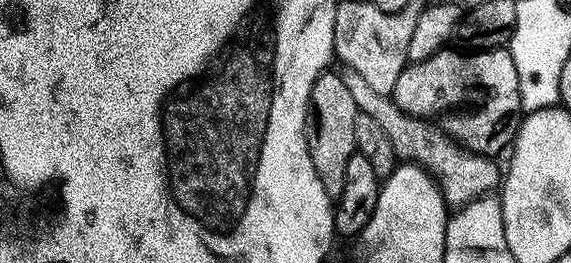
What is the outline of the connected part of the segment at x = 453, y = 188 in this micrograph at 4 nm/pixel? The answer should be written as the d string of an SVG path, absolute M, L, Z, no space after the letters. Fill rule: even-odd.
M341 68L339 70L342 83L350 91L354 98L357 110L370 119L378 122L378 127L386 131L386 139L390 139L390 147L394 147L397 158L404 163L421 165L426 172L436 181L436 186L442 191L444 203L449 207L468 205L474 199L489 196L492 189L501 184L502 169L495 165L491 156L482 153L472 153L460 145L453 137L449 137L439 125L424 120L423 117L415 117L404 113L402 107L398 107L391 96L376 93L362 75L358 75L353 69Z

